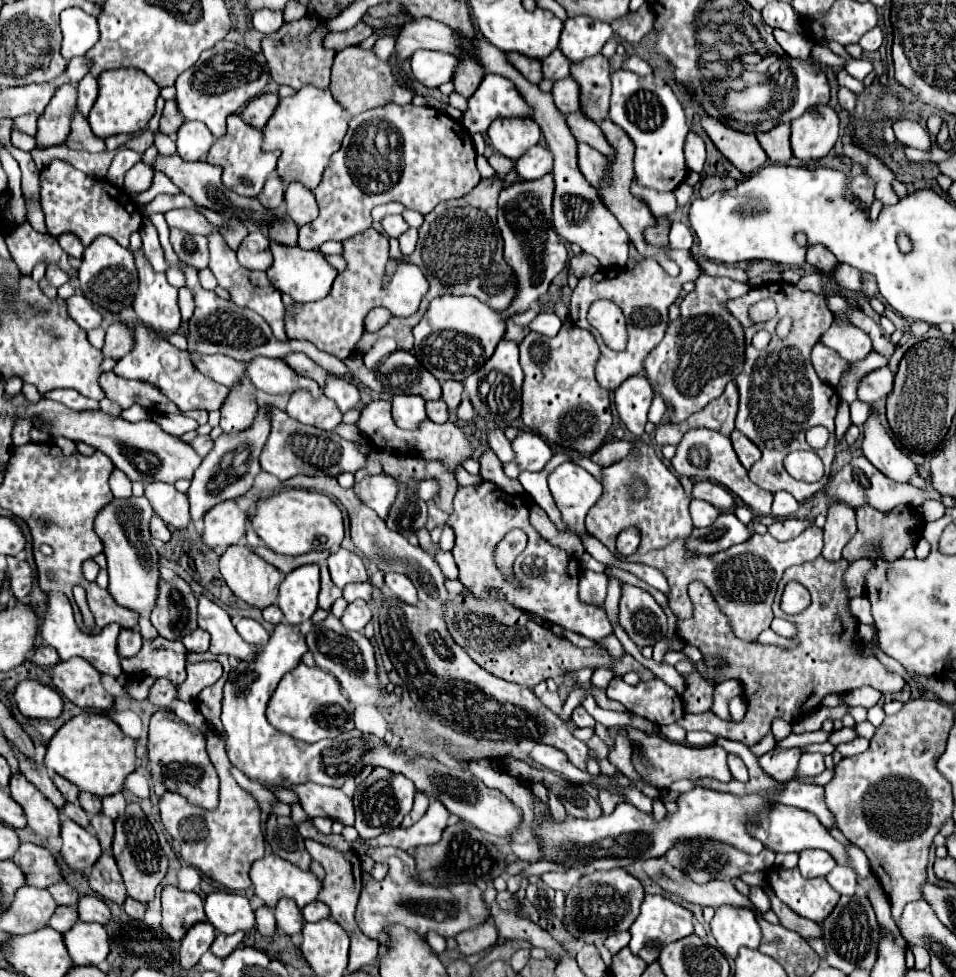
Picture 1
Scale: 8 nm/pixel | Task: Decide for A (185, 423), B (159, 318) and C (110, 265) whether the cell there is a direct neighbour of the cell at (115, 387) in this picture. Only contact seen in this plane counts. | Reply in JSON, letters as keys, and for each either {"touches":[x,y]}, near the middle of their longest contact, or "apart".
{"A":{"touches":[165,414]},"B":"apart","C":"apart"}

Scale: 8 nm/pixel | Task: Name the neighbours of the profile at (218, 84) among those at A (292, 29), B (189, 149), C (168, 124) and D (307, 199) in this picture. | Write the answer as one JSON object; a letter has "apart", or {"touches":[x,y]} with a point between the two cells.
{"A":{"touches":[269,67]},"B":{"touches":[204,125]},"C":{"touches":[180,110]},"D":"apart"}

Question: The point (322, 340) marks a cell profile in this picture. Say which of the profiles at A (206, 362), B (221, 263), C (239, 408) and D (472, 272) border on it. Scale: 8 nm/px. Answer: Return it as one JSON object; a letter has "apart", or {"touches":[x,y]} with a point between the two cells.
{"A":"apart","B":{"touches":[283,324]},"C":"apart","D":{"touches":[425,293]}}

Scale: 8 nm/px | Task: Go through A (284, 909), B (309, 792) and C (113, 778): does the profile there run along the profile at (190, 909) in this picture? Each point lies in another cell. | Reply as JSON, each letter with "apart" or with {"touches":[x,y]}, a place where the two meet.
{"A":"apart","B":"apart","C":"apart"}

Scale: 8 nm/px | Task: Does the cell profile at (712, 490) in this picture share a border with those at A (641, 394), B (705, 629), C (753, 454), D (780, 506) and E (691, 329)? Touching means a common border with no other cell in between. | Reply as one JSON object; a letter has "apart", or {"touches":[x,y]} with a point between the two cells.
{"A":"apart","B":"apart","C":"apart","D":"apart","E":"apart"}

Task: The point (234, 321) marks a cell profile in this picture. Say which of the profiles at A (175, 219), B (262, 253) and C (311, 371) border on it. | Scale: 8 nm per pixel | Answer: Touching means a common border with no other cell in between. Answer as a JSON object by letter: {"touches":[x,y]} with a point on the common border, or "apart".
{"A":{"touches":[166,221]},"B":"apart","C":{"touches":[309,358]}}

